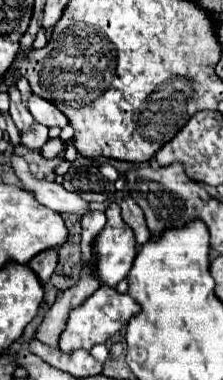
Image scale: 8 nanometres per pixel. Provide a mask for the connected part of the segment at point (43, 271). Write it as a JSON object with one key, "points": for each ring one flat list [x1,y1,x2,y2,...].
{"points":[[46,249,42,253,38,253,36,257,32,257,32,261,28,263,28,267,38,275,38,279,42,283,46,283,50,279,50,275,56,269,56,249]]}

